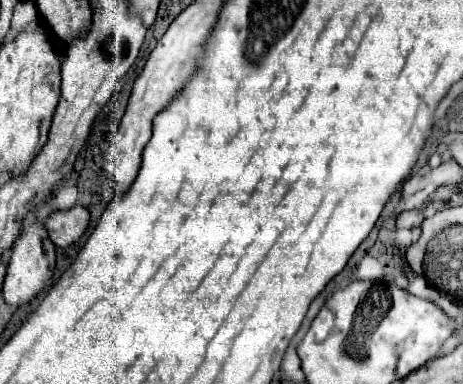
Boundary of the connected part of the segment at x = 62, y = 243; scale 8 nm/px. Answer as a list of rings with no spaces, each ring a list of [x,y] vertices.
[[[76,205],[68,211],[56,211],[42,219],[42,225],[56,247],[68,247],[80,239],[90,221],[90,213]]]

